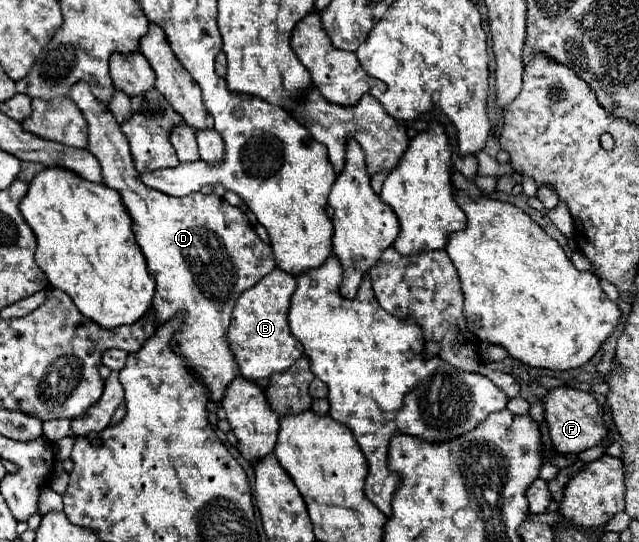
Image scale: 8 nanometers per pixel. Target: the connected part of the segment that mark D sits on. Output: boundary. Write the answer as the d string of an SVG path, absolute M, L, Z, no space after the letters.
M83 81L71 89L69 97L75 101L75 105L81 109L81 113L87 119L87 125L89 125L89 147L87 149L101 163L105 185L115 189L121 195L123 205L133 221L131 229L135 233L135 239L149 263L149 273L157 283L153 303L151 303L155 325L161 327L167 321L171 321L173 317L183 319L183 327L171 337L171 349L185 359L187 369L191 369L195 381L199 381L201 385L207 387L209 399L213 403L221 403L225 389L235 381L235 377L241 377L239 365L235 363L235 357L233 357L229 341L227 341L227 327L231 321L231 311L243 291L253 287L261 277L265 277L267 273L271 273L275 269L273 251L271 251L269 243L263 243L257 237L257 233L249 225L247 215L239 207L233 207L225 199L217 197L215 193L211 193L211 195L191 193L191 195L185 195L179 199L179 197L169 197L165 193L159 193L159 191L143 185L137 177L139 175L137 169L133 167L127 139L123 137L123 131L117 125L113 113L103 109L99 105L99 101L95 101L89 85Z

